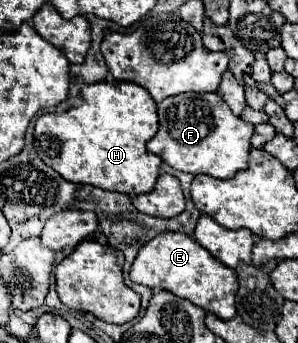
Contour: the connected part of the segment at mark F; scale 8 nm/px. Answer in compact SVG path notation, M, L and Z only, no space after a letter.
M182 93L168 97L160 103L158 115L158 133L146 147L170 167L192 175L204 173L216 179L230 179L236 171L248 167L254 125L232 115L230 107L218 93Z

